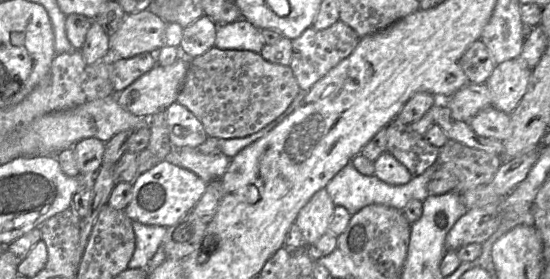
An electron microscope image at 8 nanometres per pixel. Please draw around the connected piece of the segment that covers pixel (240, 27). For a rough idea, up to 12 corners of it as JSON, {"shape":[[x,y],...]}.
{"shape":[[244,18],[217,25],[214,47],[259,53],[262,30]]}

